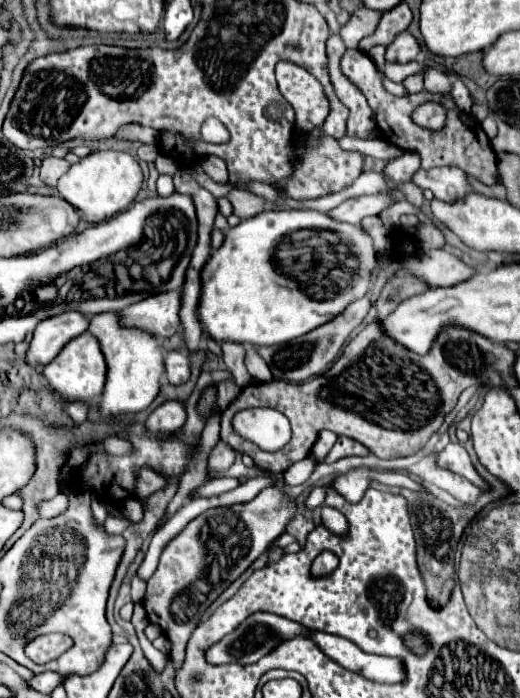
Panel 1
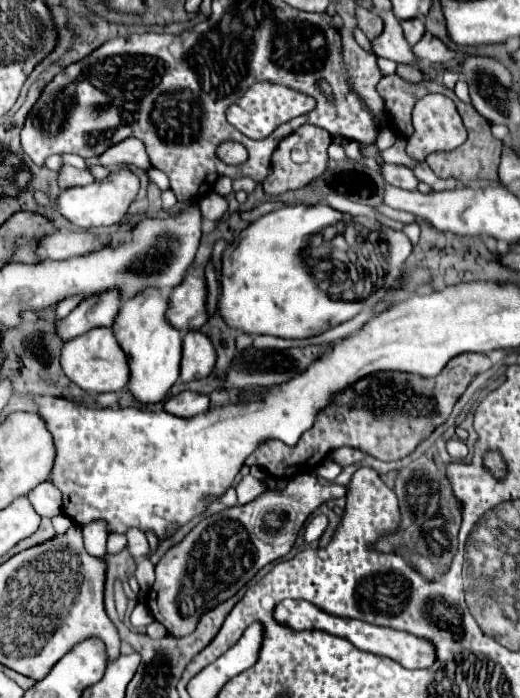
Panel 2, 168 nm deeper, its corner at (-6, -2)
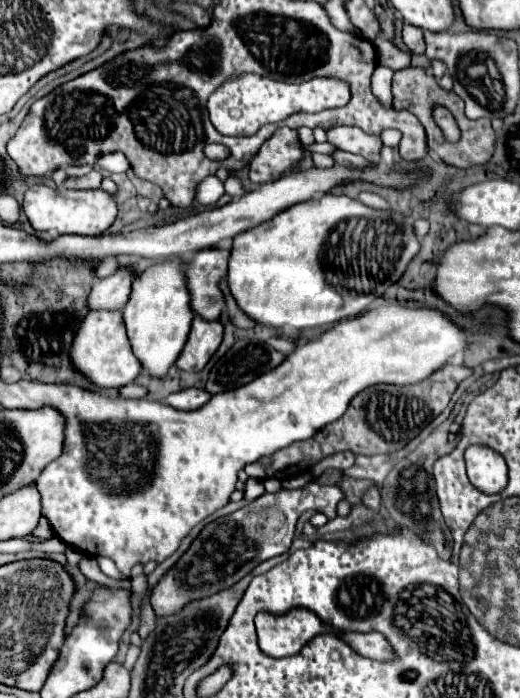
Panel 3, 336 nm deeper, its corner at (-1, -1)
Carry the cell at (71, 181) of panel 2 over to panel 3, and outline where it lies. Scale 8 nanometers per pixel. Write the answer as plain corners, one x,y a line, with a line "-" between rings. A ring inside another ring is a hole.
89,172
87,176
79,176
79,178
67,178
65,180
65,188
99,188
101,186
101,180
103,180
103,176
99,174
99,172

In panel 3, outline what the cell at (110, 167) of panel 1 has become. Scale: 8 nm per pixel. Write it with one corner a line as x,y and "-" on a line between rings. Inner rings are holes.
35,184
25,192
23,212
27,214
31,226
35,230
59,230
59,234
87,234
97,236
107,232
107,228
117,218
117,204
113,194
97,188
97,190
65,190
65,188
49,188
43,184

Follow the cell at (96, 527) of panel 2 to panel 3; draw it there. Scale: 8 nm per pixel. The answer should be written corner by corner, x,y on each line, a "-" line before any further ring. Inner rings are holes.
87,556
85,560
81,560
81,564
79,564
79,570
87,576
87,578
91,578
91,580
95,580
95,582
99,582
99,584
105,584
105,586
111,586
111,588
123,588
123,590
131,590
131,582
129,580
123,580
123,582
115,582
115,580
111,580
111,578
107,578
101,570
99,570
99,566
97,566
97,560
93,558
93,556

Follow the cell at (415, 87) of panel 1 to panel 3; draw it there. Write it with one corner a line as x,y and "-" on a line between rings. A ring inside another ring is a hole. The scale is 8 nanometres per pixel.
377,38
373,44
375,44
375,50
377,50
379,64
383,64
383,66
387,66
391,70
403,70
403,68
411,66
411,54
399,50
389,40

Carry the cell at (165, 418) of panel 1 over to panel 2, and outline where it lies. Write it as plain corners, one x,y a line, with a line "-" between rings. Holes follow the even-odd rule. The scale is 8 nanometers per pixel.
182,391
164,403
164,409
178,417
194,417
210,407
210,397
194,391

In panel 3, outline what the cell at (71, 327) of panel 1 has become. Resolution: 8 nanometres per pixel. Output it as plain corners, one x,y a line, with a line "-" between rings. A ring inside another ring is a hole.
123,266
117,274
111,274
93,284
87,298
89,310
123,310
131,294
131,266

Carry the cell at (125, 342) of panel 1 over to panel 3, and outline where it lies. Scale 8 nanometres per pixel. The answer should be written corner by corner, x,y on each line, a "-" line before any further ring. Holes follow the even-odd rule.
165,260
163,264
155,264
133,280
131,298
123,308
123,322
133,354
153,378
165,376
171,364
175,364
179,358
191,328
191,320
193,312
189,308
189,292
179,260

